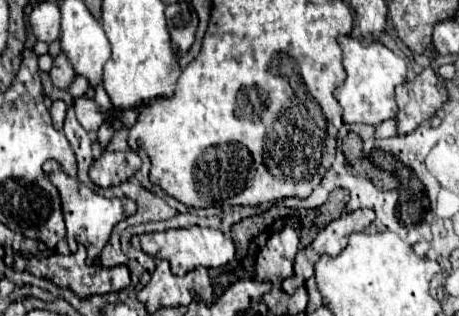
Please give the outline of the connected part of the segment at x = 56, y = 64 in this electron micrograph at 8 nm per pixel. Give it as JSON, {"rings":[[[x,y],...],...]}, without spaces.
{"rings":[[[59,54],[59,56],[53,60],[53,68],[51,68],[49,76],[51,76],[53,86],[57,86],[57,88],[69,88],[69,84],[71,84],[73,78],[75,78],[75,70],[73,70],[73,66],[69,64],[69,60],[67,60],[65,54]]]}

